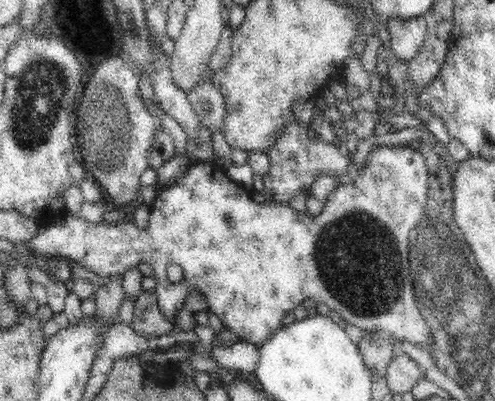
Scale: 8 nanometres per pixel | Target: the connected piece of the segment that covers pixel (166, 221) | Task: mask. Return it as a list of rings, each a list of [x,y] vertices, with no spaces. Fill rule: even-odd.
[[[409,144],[392,145],[392,146],[376,146],[376,150],[367,154],[364,165],[357,170],[353,179],[345,179],[334,190],[326,193],[326,200],[323,211],[318,216],[310,216],[306,211],[298,212],[292,209],[289,205],[276,205],[276,203],[258,203],[252,199],[252,191],[244,188],[236,181],[232,181],[226,174],[226,171],[219,167],[216,163],[198,162],[198,164],[190,164],[184,172],[180,174],[172,182],[159,188],[155,199],[150,204],[150,218],[147,227],[142,230],[136,226],[134,221],[124,221],[123,223],[98,223],[92,224],[86,222],[84,217],[78,218],[70,215],[68,212],[63,212],[50,220],[43,222],[38,232],[24,240],[19,246],[18,250],[25,250],[30,255],[40,255],[40,258],[52,259],[66,259],[67,261],[74,262],[82,266],[82,271],[93,277],[102,276],[106,277],[112,274],[123,274],[124,271],[130,267],[136,267],[139,263],[147,263],[152,266],[157,278],[157,285],[155,293],[157,294],[158,304],[160,310],[170,320],[183,309],[184,301],[187,295],[193,290],[198,290],[206,299],[208,310],[216,314],[223,326],[231,331],[234,331],[241,340],[253,342],[260,346],[266,342],[268,338],[283,326],[282,320],[295,306],[300,305],[306,298],[312,298],[317,303],[323,303],[331,311],[336,311],[343,318],[348,325],[354,325],[364,330],[373,330],[380,328],[382,331],[391,332],[395,338],[401,341],[413,342],[414,344],[428,349],[430,342],[432,342],[432,335],[430,335],[430,327],[420,314],[420,309],[416,307],[416,299],[414,298],[414,287],[412,282],[412,275],[410,274],[408,244],[409,234],[412,228],[422,220],[424,209],[427,205],[427,194],[429,189],[428,169],[424,162],[424,156],[418,151],[414,150]],[[170,264],[178,264],[183,270],[183,278],[179,282],[171,282],[166,275],[166,268]]]

